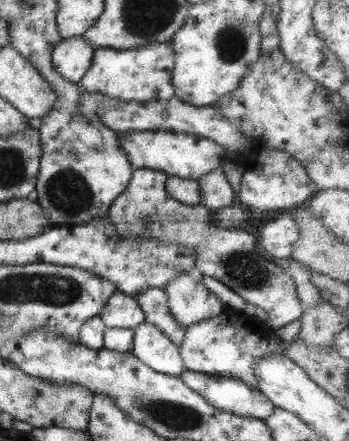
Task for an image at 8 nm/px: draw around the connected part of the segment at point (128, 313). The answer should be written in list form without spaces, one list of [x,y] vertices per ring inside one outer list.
[[[117,291],[107,298],[98,316],[111,329],[131,329],[146,322],[136,298]]]

